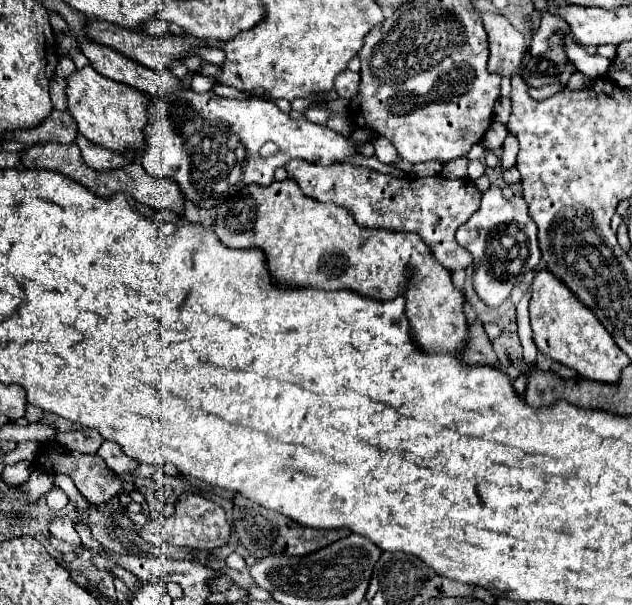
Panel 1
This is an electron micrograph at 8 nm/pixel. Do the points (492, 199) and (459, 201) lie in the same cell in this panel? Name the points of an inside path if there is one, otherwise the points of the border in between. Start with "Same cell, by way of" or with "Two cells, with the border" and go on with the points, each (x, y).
Two cells, with the border (472, 265), (473, 256), (467, 249), (457, 243), (456, 232), (463, 223), (466, 223), (473, 216), (473, 213), (479, 210), (482, 192)

